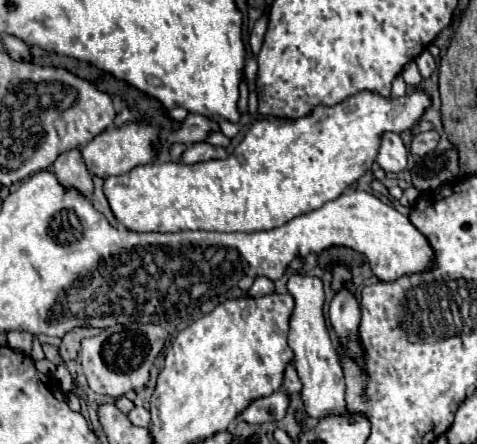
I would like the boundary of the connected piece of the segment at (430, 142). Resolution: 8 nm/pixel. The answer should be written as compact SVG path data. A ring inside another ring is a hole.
M430 130L430 132L420 132L420 134L414 134L412 138L412 146L410 146L410 152L416 154L416 156L423 157L432 152L438 144L438 132Z

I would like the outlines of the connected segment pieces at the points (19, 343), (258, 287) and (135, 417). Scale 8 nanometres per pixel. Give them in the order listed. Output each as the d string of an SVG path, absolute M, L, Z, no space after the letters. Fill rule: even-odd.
M12 330L6 334L8 336L8 346L16 352L22 352L22 354L30 354L30 348L32 348L32 334L26 332L26 330Z
M264 276L256 278L254 284L252 284L252 288L248 290L250 296L264 296L264 294L272 294L272 292L274 292L274 282L268 280L268 278L264 278Z
M134 408L128 418L136 424L136 426L150 426L150 412L146 408Z

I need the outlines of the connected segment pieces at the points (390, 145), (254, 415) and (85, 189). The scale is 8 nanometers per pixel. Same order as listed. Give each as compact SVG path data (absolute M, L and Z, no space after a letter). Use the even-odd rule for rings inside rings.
M384 132L380 150L376 156L376 162L382 166L382 170L400 172L406 168L406 158L408 158L408 152L404 148L402 138L394 132Z
M282 390L270 394L270 396L264 396L264 398L258 398L258 400L252 400L238 416L236 420L244 420L248 424L266 424L266 422L274 422L274 420L282 420L286 410L290 406L290 398L288 394L284 394Z
M78 148L62 152L58 160L54 162L54 172L66 186L76 186L84 196L90 196L92 192L92 176L82 160L82 154Z

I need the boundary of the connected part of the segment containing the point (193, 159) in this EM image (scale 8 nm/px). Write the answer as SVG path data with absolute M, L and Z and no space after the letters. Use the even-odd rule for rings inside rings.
M198 142L188 146L188 150L182 154L182 160L186 164L196 164L196 162L206 162L206 160L214 160L214 158L226 158L226 150L220 146L212 146L208 142Z

